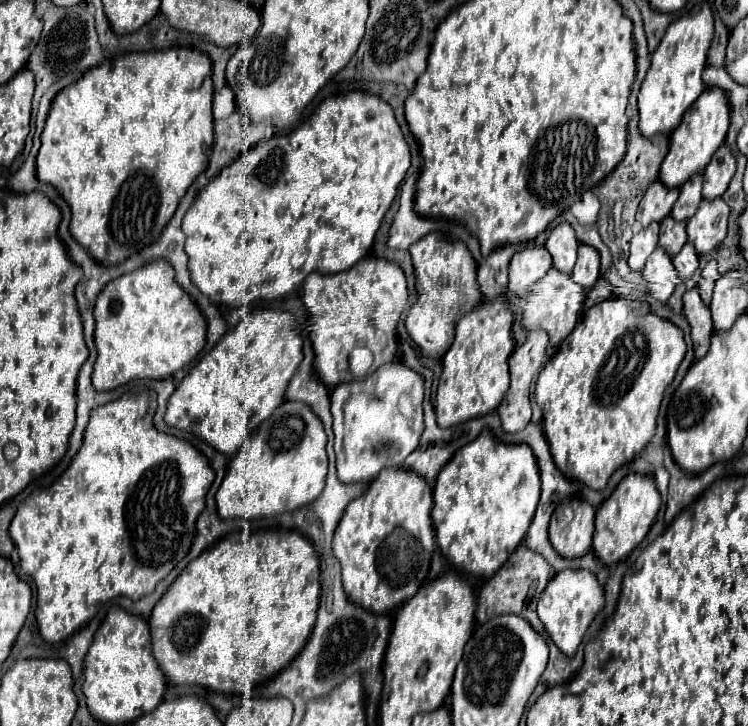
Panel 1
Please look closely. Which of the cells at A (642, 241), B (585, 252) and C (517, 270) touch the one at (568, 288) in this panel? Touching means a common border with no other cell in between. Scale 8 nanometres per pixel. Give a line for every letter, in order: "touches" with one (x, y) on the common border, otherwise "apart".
A: apart
B: touches (578, 282)
C: touches (535, 281)

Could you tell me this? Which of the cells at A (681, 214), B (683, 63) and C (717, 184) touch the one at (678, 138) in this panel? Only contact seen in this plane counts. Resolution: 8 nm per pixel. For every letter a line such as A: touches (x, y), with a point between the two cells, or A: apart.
A: touches (690, 178)
B: touches (686, 110)
C: touches (711, 157)

